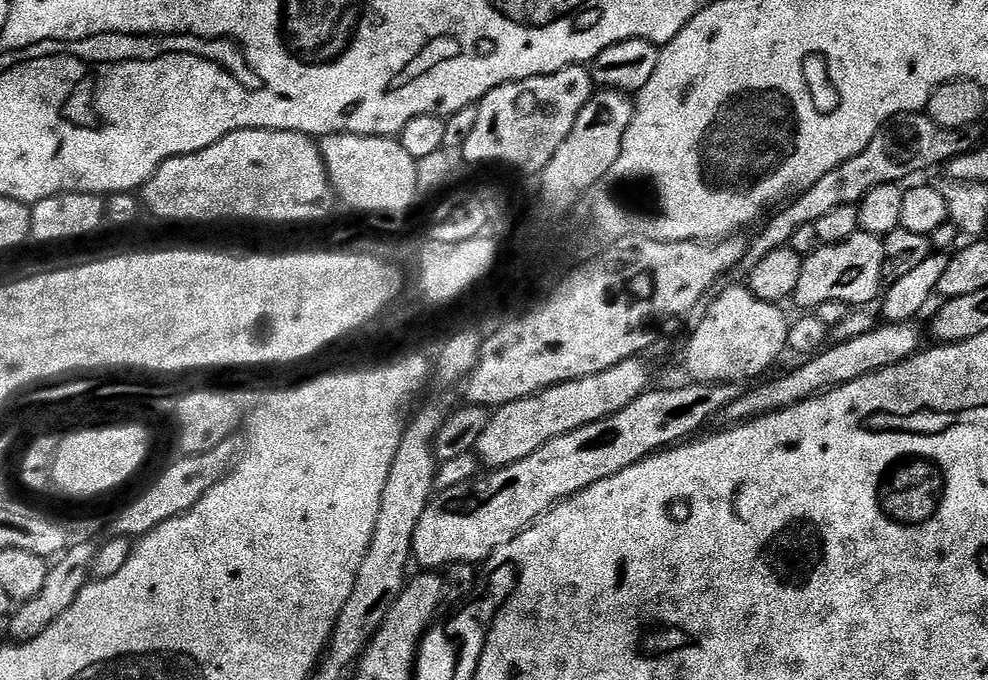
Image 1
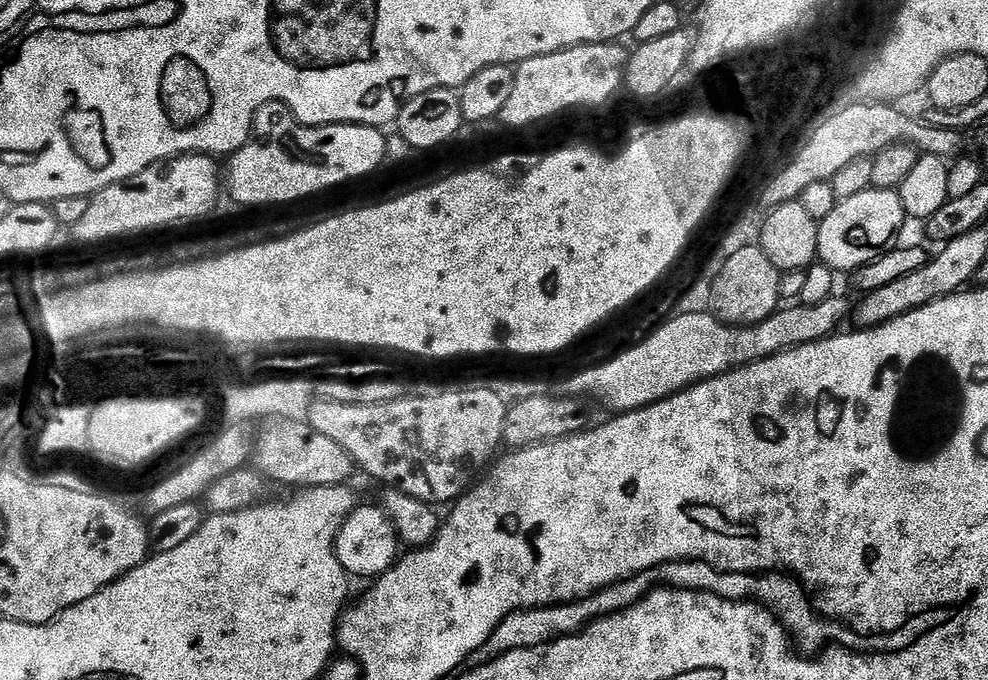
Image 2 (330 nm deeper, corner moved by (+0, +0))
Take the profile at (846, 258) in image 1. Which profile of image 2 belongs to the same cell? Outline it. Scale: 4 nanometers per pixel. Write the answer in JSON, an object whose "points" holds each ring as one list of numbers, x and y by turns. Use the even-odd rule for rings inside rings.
{"points":[[870,187,862,194,854,194,854,198,837,202,834,210,819,221,816,251,819,263,828,265,837,274,851,274,889,251,894,244,892,239,903,230,904,224,906,217,899,191]]}

